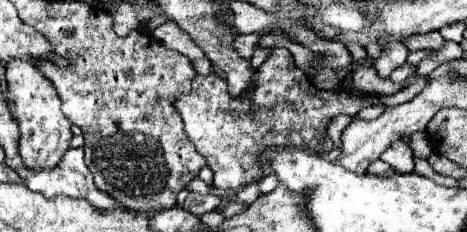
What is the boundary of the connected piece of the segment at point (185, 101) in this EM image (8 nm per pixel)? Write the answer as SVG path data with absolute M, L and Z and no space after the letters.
M279 46L267 56L257 72L255 84L241 96L231 96L223 78L217 74L195 76L191 92L183 94L175 100L175 108L183 118L185 134L197 148L201 156L205 156L207 166L215 174L215 188L221 190L239 190L249 182L263 178L259 168L259 152L277 146L303 146L315 152L333 150L333 142L327 134L327 126L337 114L355 116L361 108L371 104L395 106L411 100L421 88L428 83L428 76L417 78L409 88L395 92L385 98L355 98L351 92L321 92L311 80L295 66L293 54Z

